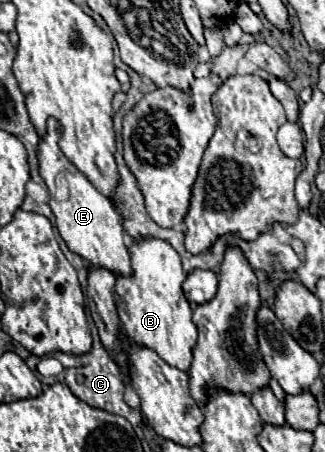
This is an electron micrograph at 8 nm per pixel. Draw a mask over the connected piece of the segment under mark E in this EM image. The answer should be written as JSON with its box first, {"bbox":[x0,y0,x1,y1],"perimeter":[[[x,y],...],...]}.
{"bbox":[38,119,130,277],"perimeter":[[[54,119],[48,121],[48,133],[40,139],[38,145],[38,161],[40,161],[40,175],[48,187],[52,213],[56,215],[56,227],[60,237],[66,241],[68,249],[80,255],[86,263],[96,269],[108,269],[114,275],[130,277],[130,251],[124,245],[124,227],[120,221],[120,213],[112,207],[110,199],[106,199],[94,185],[62,155],[58,149],[60,129]]]}

